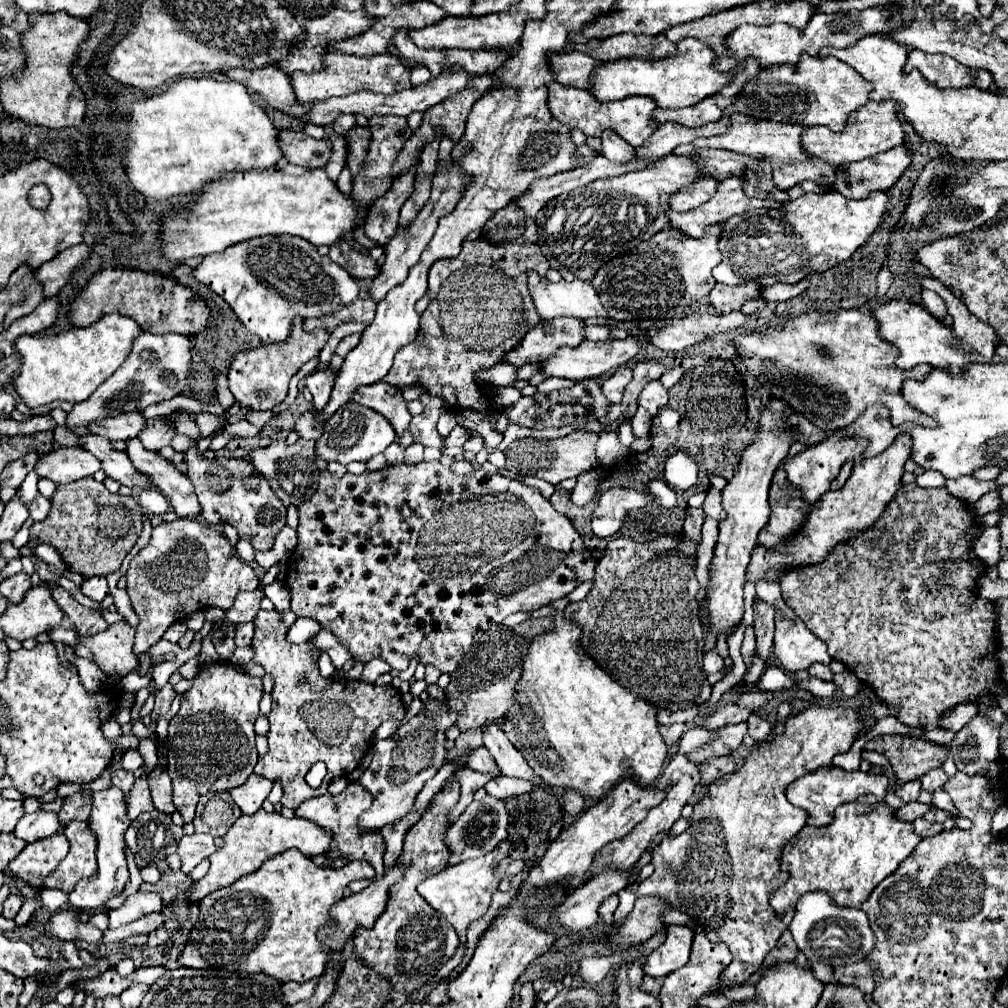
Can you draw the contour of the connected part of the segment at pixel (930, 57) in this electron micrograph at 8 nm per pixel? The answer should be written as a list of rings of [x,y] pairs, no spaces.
[[[910,50],[904,74],[914,68],[918,68],[926,80],[938,84],[938,88],[976,86],[980,90],[988,90],[992,86],[992,76],[988,72],[962,66],[946,54],[926,54],[920,50]]]

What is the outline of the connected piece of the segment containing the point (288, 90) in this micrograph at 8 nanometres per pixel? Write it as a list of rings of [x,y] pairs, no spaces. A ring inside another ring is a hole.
[[[266,66],[266,68],[258,68],[258,70],[232,68],[232,70],[224,72],[224,76],[228,80],[244,84],[244,88],[248,88],[248,92],[260,94],[270,108],[276,108],[280,112],[300,118],[310,110],[310,104],[296,102],[288,74],[278,70],[276,66]]]

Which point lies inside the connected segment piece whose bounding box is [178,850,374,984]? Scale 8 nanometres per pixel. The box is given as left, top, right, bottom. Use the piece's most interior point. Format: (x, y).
(266, 922)

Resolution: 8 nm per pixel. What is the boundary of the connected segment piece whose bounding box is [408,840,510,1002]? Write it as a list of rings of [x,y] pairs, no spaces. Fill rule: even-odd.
[[[504,840],[502,844],[498,844],[492,852],[488,852],[486,856],[482,858],[474,858],[474,860],[466,860],[466,862],[460,862],[456,866],[448,866],[444,868],[442,872],[430,876],[428,880],[424,880],[420,886],[418,886],[418,892],[420,896],[424,896],[424,900],[428,900],[428,904],[440,912],[450,924],[454,927],[454,930],[458,932],[460,936],[460,944],[457,948],[455,955],[446,961],[446,964],[436,972],[434,978],[430,978],[426,984],[423,984],[418,990],[415,990],[410,996],[408,1002],[413,1002],[421,988],[424,988],[436,978],[447,977],[448,974],[459,965],[464,955],[464,944],[466,944],[466,930],[468,930],[468,924],[482,918],[488,910],[488,904],[490,904],[490,896],[492,892],[496,892],[498,888],[498,878],[494,876],[494,868],[498,866],[498,862],[502,858],[508,856],[508,850],[510,850],[510,842]]]

